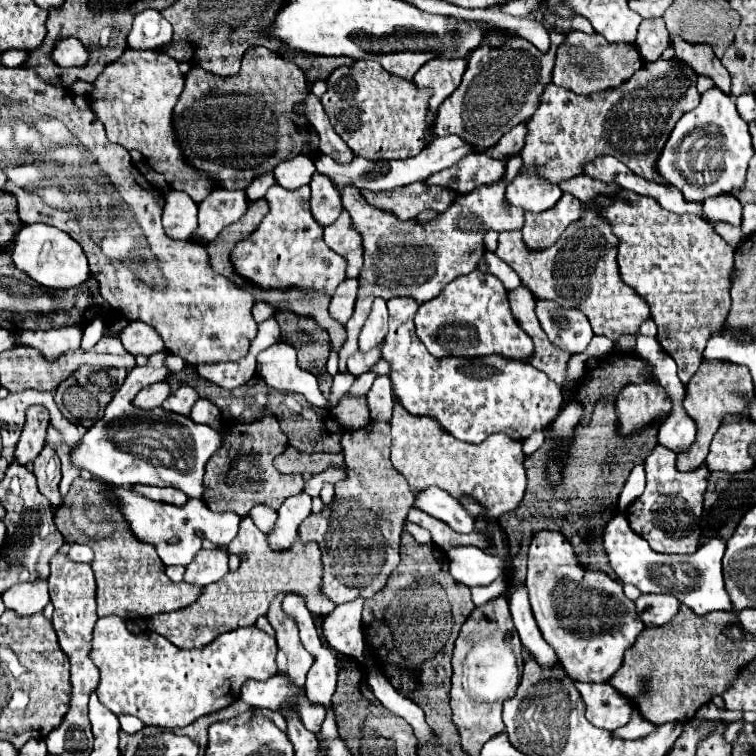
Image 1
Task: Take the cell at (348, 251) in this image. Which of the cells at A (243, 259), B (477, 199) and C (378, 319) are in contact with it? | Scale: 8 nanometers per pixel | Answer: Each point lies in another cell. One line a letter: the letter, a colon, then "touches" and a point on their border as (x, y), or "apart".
A: touches (334, 252)
B: touches (359, 239)
C: apart

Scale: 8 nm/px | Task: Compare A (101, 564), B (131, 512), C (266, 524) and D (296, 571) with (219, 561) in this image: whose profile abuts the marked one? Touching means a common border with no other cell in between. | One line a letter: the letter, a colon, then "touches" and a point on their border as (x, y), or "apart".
A: touches (193, 584)
B: touches (194, 557)
C: apart
D: touches (217, 580)

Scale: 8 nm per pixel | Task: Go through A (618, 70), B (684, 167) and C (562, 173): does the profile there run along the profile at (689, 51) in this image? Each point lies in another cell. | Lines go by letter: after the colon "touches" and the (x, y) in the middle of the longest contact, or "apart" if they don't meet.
A: apart
B: touches (722, 91)
C: touches (688, 64)

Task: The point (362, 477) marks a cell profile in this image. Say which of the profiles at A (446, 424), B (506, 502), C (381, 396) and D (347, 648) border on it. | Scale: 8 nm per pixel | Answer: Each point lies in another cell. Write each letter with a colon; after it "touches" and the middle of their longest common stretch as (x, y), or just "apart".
A: apart
B: touches (394, 465)
C: touches (379, 421)
D: touches (351, 600)

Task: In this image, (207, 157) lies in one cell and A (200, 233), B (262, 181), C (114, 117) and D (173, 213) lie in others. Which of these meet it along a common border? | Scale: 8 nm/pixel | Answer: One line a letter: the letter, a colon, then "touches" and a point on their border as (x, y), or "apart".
A: touches (232, 189)
B: touches (256, 177)
C: touches (180, 145)
D: apart

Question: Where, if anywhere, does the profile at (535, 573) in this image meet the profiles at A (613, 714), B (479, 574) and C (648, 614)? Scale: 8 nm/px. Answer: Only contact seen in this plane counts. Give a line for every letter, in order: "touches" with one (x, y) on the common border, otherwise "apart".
A: touches (591, 682)
B: apart
C: touches (637, 616)

